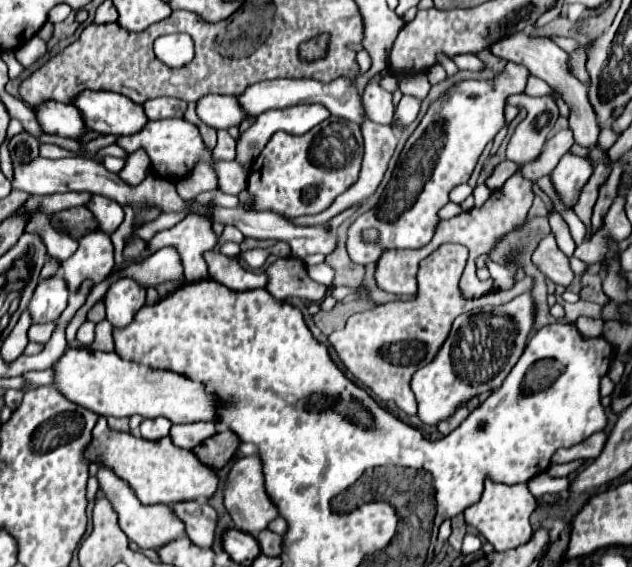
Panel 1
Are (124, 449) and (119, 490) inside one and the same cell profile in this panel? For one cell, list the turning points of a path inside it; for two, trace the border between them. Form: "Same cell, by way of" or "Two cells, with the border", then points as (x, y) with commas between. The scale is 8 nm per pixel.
Two cells, with the border (101, 467), (111, 469), (116, 476), (127, 482), (142, 504), (169, 504), (171, 506)

